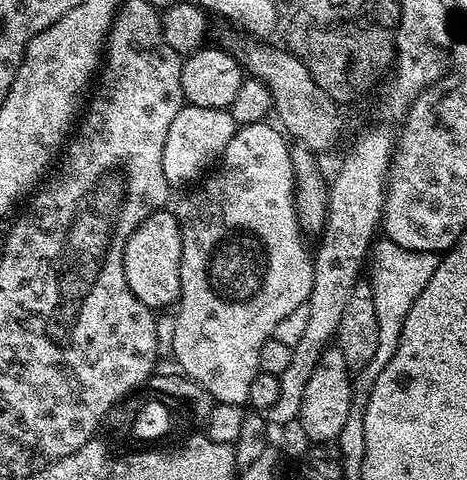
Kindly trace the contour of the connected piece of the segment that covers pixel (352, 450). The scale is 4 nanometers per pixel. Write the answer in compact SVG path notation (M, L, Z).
M383 236L372 245L369 251L369 281L371 283L373 303L380 322L380 340L373 360L365 364L363 370L358 371L353 382L354 394L351 400L351 411L345 420L345 428L341 428L337 439L338 453L344 459L362 459L365 452L365 432L363 431L363 409L367 407L367 396L371 392L371 385L381 376L385 364L393 360L393 352L399 343L401 328L405 316L409 316L409 308L413 308L413 300L421 296L421 288L429 284L433 272L437 272L440 255L436 252L417 252L409 248L401 248L401 244L393 244Z

